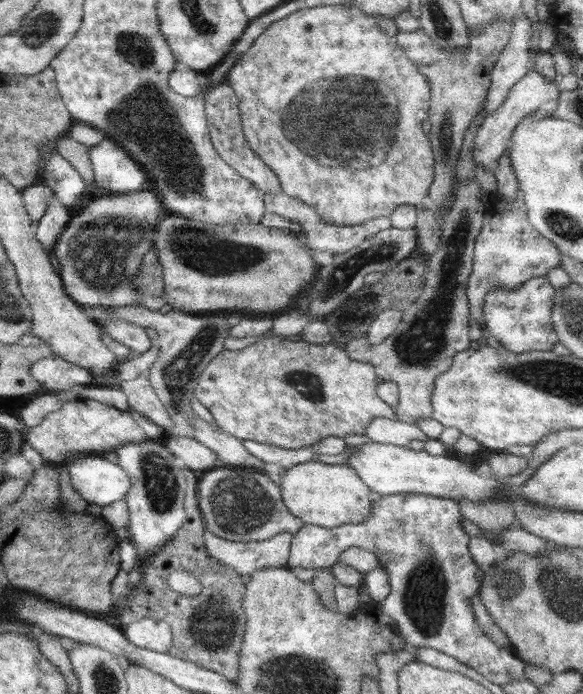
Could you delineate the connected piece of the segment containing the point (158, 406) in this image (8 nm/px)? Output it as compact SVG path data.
M147 375L140 376L129 381L121 383L123 391L127 395L128 406L136 410L141 415L148 417L152 422L161 426L163 430L172 427L172 420L164 408L164 404L160 402L150 379Z

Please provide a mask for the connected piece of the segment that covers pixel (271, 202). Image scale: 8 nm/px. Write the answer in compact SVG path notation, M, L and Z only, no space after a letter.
M284 191L278 193L264 193L264 206L266 212L282 216L286 220L294 221L302 225L302 233L304 236L310 236L310 246L316 250L324 250L324 252L336 252L336 254L344 254L351 247L359 244L362 236L369 236L379 233L381 230L390 226L390 218L387 216L379 216L355 225L348 225L344 228L338 225L332 225L322 219L322 215L310 207L310 205L302 202L302 199L288 196Z

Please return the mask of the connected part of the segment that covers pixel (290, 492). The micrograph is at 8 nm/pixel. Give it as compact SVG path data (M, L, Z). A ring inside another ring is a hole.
M308 461L282 471L279 486L288 511L306 525L335 528L342 524L366 523L377 494L364 484L348 464L332 465Z

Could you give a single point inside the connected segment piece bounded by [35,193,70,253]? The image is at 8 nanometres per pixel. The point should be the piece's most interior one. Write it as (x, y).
(50, 226)

